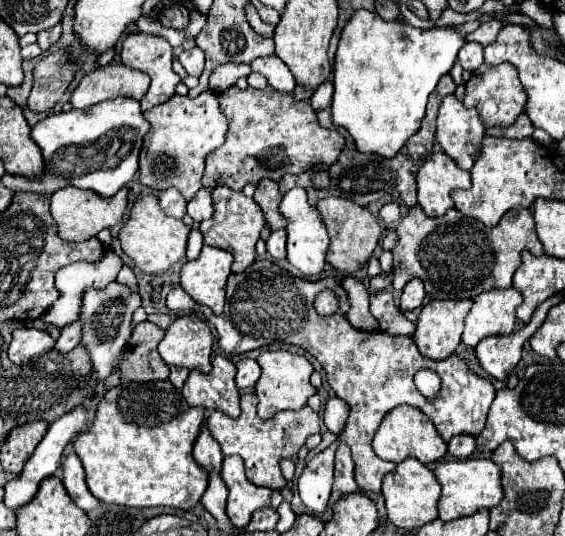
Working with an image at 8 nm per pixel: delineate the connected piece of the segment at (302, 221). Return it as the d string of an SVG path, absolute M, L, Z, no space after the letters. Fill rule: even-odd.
M303 187L289 189L279 205L279 213L287 219L285 231L287 231L287 261L297 267L303 275L317 275L321 273L325 265L325 253L329 247L329 235L325 229L325 223L315 207L307 203L307 193Z

